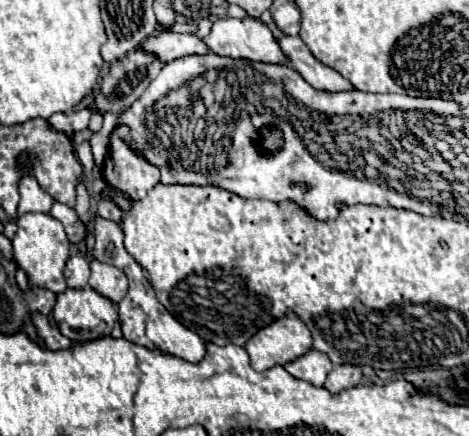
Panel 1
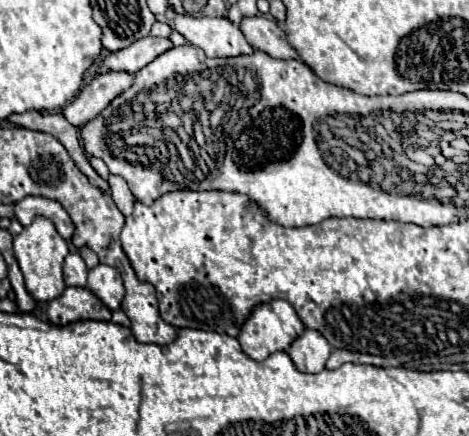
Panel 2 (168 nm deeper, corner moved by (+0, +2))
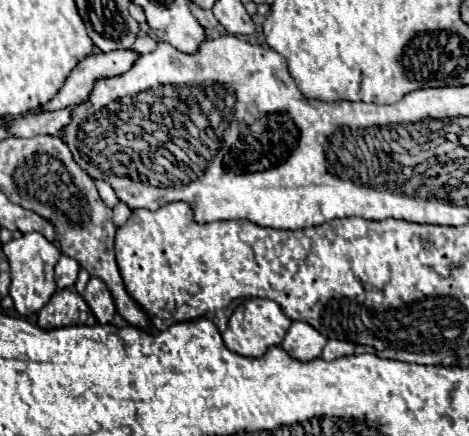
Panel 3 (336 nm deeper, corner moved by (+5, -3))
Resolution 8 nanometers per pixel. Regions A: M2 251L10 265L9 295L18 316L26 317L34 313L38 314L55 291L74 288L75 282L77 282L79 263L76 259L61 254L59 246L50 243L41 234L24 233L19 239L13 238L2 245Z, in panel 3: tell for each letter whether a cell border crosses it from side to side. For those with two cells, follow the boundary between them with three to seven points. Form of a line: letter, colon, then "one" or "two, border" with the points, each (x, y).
A: two, border (61, 254), (53, 268), (55, 283), (58, 289)

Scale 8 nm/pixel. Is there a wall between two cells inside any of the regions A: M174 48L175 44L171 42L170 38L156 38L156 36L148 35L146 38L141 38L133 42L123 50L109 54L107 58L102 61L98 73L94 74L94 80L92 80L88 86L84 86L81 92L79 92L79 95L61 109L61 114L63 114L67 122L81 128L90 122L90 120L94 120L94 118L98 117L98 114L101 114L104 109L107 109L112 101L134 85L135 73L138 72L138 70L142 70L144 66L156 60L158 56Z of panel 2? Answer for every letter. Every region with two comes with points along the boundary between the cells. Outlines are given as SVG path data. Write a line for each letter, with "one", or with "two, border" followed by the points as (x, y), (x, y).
A: two, border (98, 73), (111, 70), (126, 70), (134, 73)

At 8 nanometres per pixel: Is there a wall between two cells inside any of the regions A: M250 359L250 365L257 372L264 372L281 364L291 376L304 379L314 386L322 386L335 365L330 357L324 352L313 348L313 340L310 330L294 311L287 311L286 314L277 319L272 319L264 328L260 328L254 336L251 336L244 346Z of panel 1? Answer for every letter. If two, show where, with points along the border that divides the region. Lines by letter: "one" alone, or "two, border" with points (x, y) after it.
A: two, border (312, 348), (296, 359), (292, 359), (284, 366)

